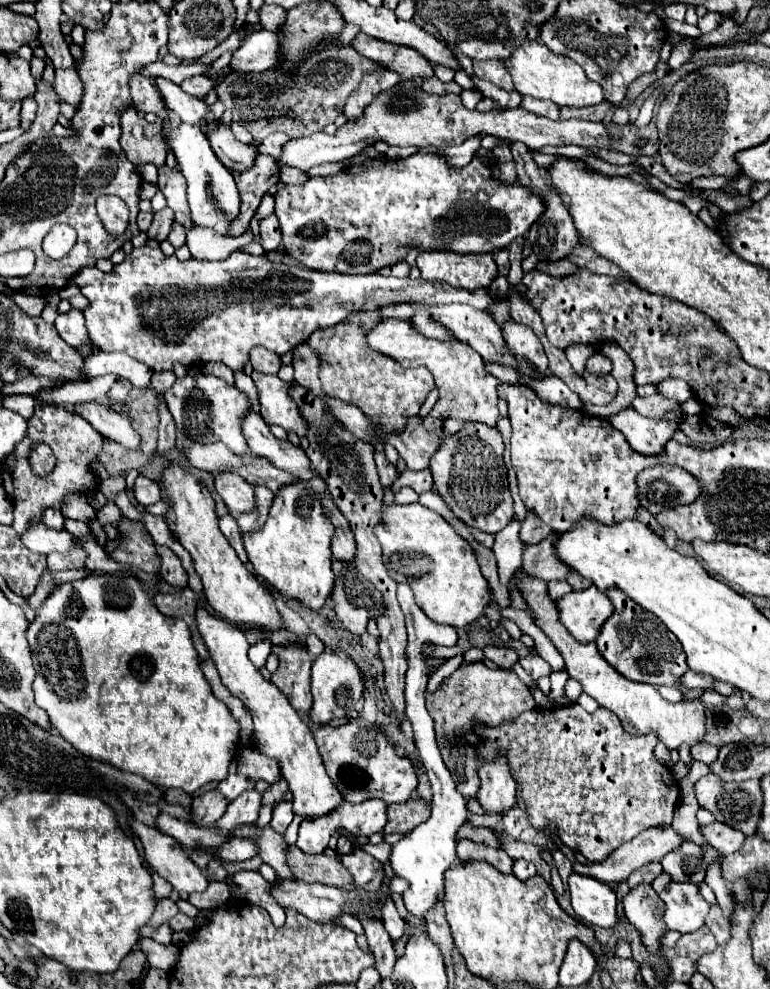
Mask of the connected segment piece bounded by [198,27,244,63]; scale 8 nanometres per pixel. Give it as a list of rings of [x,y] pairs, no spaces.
[[[244,27],[238,31],[238,33],[232,33],[226,41],[222,41],[212,53],[206,53],[204,57],[200,57],[198,59],[198,63],[212,63],[212,61],[216,61],[224,51],[228,51],[228,49],[238,49],[240,47],[240,39],[242,39],[242,35],[244,35]]]

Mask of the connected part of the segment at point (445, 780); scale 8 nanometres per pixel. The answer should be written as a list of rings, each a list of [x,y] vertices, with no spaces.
[[[400,583],[397,587],[397,600],[400,603],[402,613],[406,615],[406,627],[408,627],[408,673],[406,673],[406,715],[412,721],[414,729],[414,741],[420,753],[420,759],[426,767],[426,773],[430,777],[432,785],[432,813],[426,823],[410,831],[402,841],[398,841],[392,847],[392,867],[398,877],[404,877],[410,881],[410,889],[404,893],[404,903],[406,909],[418,917],[424,917],[426,911],[436,903],[438,891],[444,889],[444,871],[450,869],[452,865],[460,863],[456,857],[456,841],[454,835],[458,827],[468,819],[468,809],[466,809],[466,799],[458,793],[456,783],[452,781],[450,771],[446,769],[442,755],[436,745],[434,737],[434,723],[432,717],[426,709],[426,685],[428,685],[428,671],[430,666],[426,663],[428,657],[422,652],[422,645],[434,643],[434,645],[444,645],[452,647],[458,643],[458,633],[450,625],[438,625],[430,617],[424,615],[424,611],[414,603],[414,594],[408,584]]]

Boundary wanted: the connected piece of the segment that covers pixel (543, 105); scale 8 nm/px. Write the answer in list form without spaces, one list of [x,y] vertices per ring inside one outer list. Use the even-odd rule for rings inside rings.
[[[524,97],[522,99],[522,107],[526,111],[530,111],[530,113],[536,113],[536,115],[546,115],[550,119],[560,119],[560,107],[554,107],[554,103],[550,103],[550,101]]]

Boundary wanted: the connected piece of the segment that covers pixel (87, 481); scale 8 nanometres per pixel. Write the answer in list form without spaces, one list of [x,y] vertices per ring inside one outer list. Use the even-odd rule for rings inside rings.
[[[38,401],[34,415],[28,419],[26,439],[20,441],[16,451],[2,463],[4,489],[8,491],[8,495],[14,503],[12,527],[18,533],[26,531],[30,517],[42,515],[44,509],[48,509],[48,507],[60,509],[64,495],[70,491],[82,491],[82,493],[90,495],[98,485],[98,479],[90,469],[90,461],[96,459],[100,447],[102,447],[102,435],[98,435],[98,431],[94,431],[94,427],[90,427],[90,423],[86,423],[86,419],[82,419],[76,413],[70,413],[68,409],[64,409],[60,405],[46,405],[46,403]],[[36,443],[46,443],[54,451],[56,465],[54,465],[52,475],[46,475],[46,477],[34,475],[32,465],[30,465],[30,451],[32,451],[32,445],[36,445]]]

